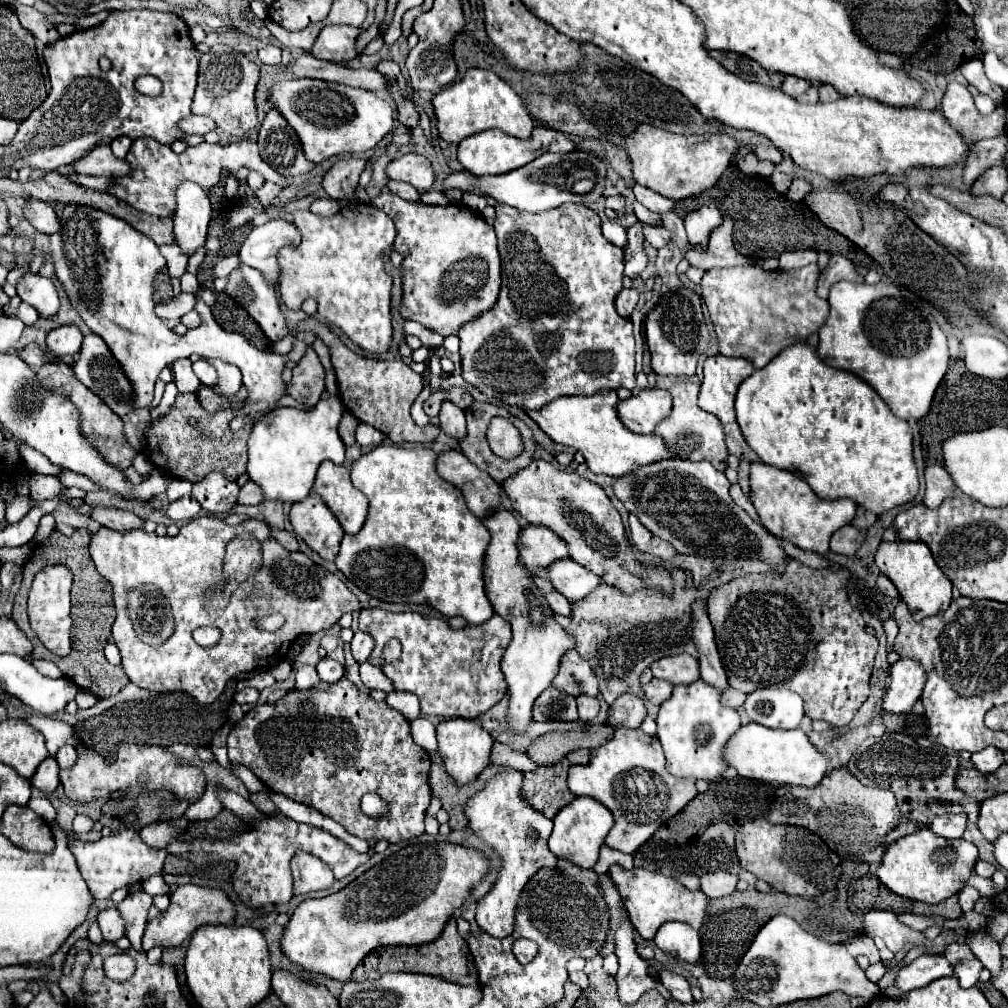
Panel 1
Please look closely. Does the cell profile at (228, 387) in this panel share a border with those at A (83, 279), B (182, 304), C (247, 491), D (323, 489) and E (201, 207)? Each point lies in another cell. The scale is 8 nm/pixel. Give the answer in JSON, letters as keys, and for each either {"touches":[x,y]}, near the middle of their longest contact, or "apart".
{"A":{"touches":[233,364]},"B":"apart","C":"apart","D":"apart","E":"apart"}

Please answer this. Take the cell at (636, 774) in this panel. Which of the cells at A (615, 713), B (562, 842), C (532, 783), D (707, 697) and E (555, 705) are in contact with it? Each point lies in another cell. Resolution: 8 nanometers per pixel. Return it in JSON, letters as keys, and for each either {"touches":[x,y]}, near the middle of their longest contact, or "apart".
{"A":{"touches":[627,729]},"B":{"touches":[606,807]},"C":{"touches":[567,783]},"D":{"touches":[665,765]},"E":"apart"}

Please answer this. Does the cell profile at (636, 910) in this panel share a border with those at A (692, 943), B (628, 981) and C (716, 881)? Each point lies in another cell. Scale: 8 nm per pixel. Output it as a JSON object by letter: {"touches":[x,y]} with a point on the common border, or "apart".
{"A":{"touches":[674,921]},"B":{"touches":[630,923]},"C":{"touches":[704,893]}}

